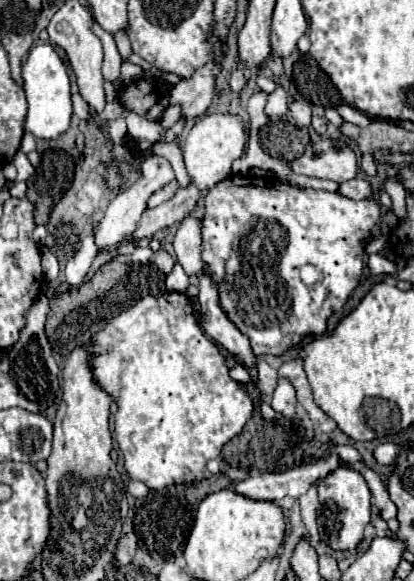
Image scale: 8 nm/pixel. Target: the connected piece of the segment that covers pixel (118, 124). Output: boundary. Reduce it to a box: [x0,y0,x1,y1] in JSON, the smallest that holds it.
[106,117,126,143]

